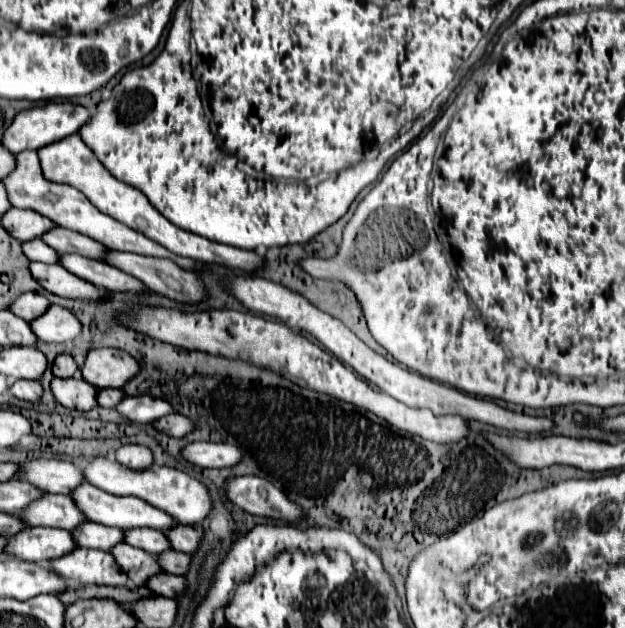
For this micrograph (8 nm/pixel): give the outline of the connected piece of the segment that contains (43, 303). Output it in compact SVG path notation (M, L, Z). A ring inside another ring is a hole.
M28 292L28 294L22 294L22 296L12 304L10 310L12 310L16 316L24 318L26 322L32 322L32 320L38 318L40 314L44 314L44 310L48 310L48 304L50 304L50 302L48 302L44 296Z

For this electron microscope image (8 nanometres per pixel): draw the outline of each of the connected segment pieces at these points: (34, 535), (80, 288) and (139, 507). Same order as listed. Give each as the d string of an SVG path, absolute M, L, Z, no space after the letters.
M28 528L8 540L8 556L28 562L52 562L76 550L72 532L60 528Z
M32 262L30 268L32 268L34 280L50 294L70 298L70 300L84 300L84 302L104 302L110 296L106 290L100 290L94 284L88 284L86 280L68 272L64 266L58 266L58 264L48 266L42 262Z
M82 484L70 496L76 500L76 504L80 506L80 510L86 514L86 518L90 522L98 522L98 524L104 524L104 526L116 526L120 530L154 528L154 530L164 532L164 530L170 530L172 526L178 524L170 514L154 508L152 504L148 504L148 502L136 498L136 496L114 496L114 494L106 494L104 490L96 488L92 484Z

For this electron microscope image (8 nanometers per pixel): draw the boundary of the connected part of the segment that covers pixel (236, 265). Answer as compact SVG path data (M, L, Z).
M72 134L64 140L58 140L50 146L44 146L42 150L38 150L40 154L40 164L44 170L44 176L52 182L60 182L60 184L70 184L74 188L78 188L98 210L102 210L104 214L116 218L122 224L128 224L132 230L142 232L144 236L156 240L158 244L162 244L164 248L168 248L170 252L178 254L178 256L188 256L200 262L208 262L208 264L218 264L230 270L242 270L242 272L258 272L260 268L264 268L264 256L258 252L250 252L250 250L240 250L228 244L218 244L212 242L208 238L202 238L198 234L186 232L178 226L174 226L172 222L168 222L152 204L150 200L136 188L132 188L130 184L124 184L120 180L116 180L104 166L102 162L92 156L92 150L82 142L82 138L78 134Z

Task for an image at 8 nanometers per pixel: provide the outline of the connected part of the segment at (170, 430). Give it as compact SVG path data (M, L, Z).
M170 414L170 416L160 418L154 426L156 426L156 430L166 432L174 438L184 438L186 434L190 434L196 428L196 422L188 416L182 416L182 414Z

